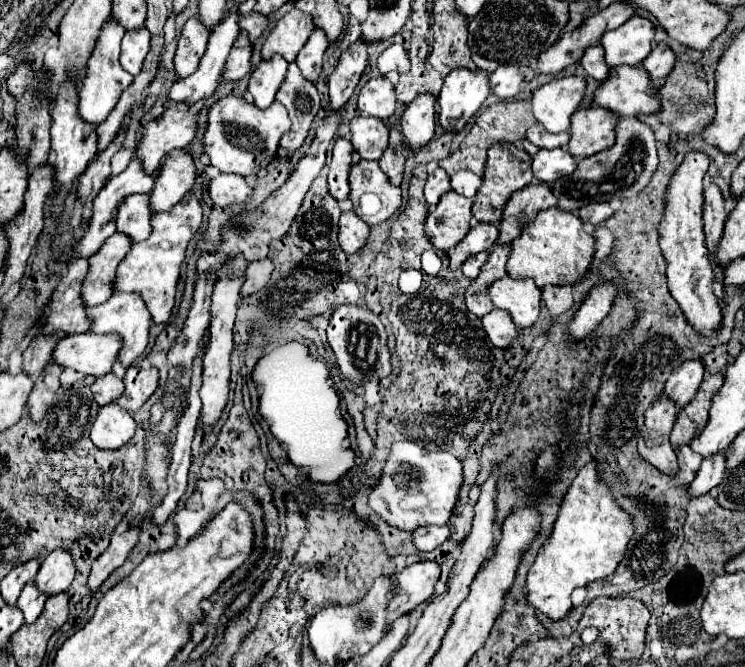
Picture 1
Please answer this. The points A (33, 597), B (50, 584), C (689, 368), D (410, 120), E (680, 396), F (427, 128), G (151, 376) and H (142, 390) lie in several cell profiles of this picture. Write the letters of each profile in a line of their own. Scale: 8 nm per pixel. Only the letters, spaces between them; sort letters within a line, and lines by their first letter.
A
B
C E
D F
G H

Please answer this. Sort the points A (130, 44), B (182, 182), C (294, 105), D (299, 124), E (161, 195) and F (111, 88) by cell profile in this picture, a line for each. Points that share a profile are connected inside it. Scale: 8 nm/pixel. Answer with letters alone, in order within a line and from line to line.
A
B E
C D
F

